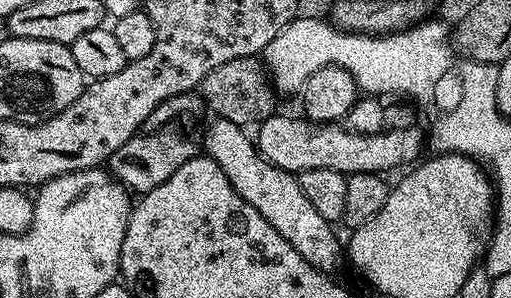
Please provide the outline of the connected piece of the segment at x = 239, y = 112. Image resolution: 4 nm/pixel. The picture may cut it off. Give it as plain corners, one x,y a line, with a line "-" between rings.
257,56
235,58
224,65
216,66
203,79
200,94
209,112
212,111
211,114
243,127
258,125
277,110
278,97
275,88
263,62

